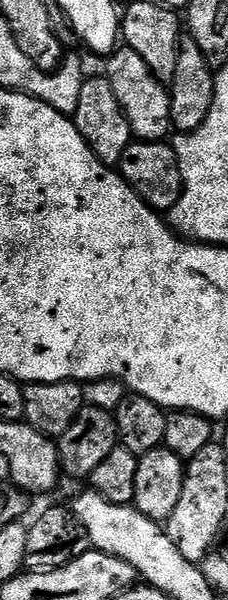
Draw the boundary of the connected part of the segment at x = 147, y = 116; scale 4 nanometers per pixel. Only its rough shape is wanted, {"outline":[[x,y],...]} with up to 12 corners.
{"outline":[[126,46],[106,75],[136,140],[169,139],[170,92]]}

